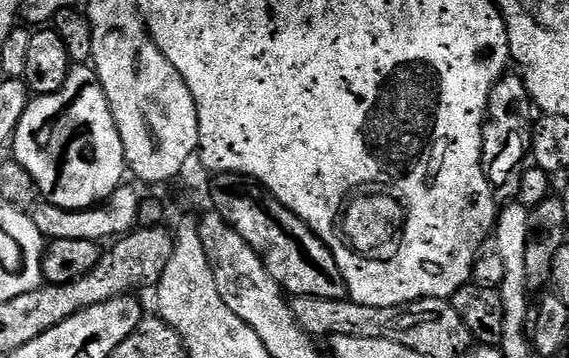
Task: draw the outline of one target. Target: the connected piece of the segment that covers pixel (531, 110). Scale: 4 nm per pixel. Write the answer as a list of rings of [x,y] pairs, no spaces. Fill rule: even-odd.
[[[521,73],[503,74],[490,87],[486,122],[482,125],[482,167],[497,203],[505,204],[518,197],[518,185],[528,162],[530,138],[534,134],[535,121],[536,107]]]

